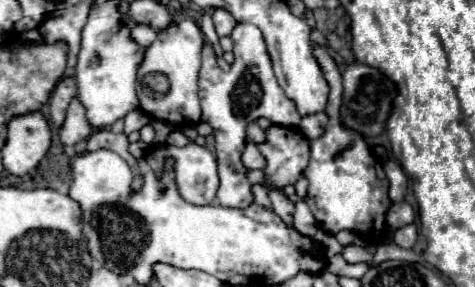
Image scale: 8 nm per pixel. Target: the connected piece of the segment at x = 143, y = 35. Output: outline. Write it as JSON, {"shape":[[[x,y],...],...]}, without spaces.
{"shape":[[[136,25],[130,33],[130,37],[138,43],[138,45],[152,45],[152,41],[158,37],[158,33],[154,29],[148,29],[148,25]]]}

